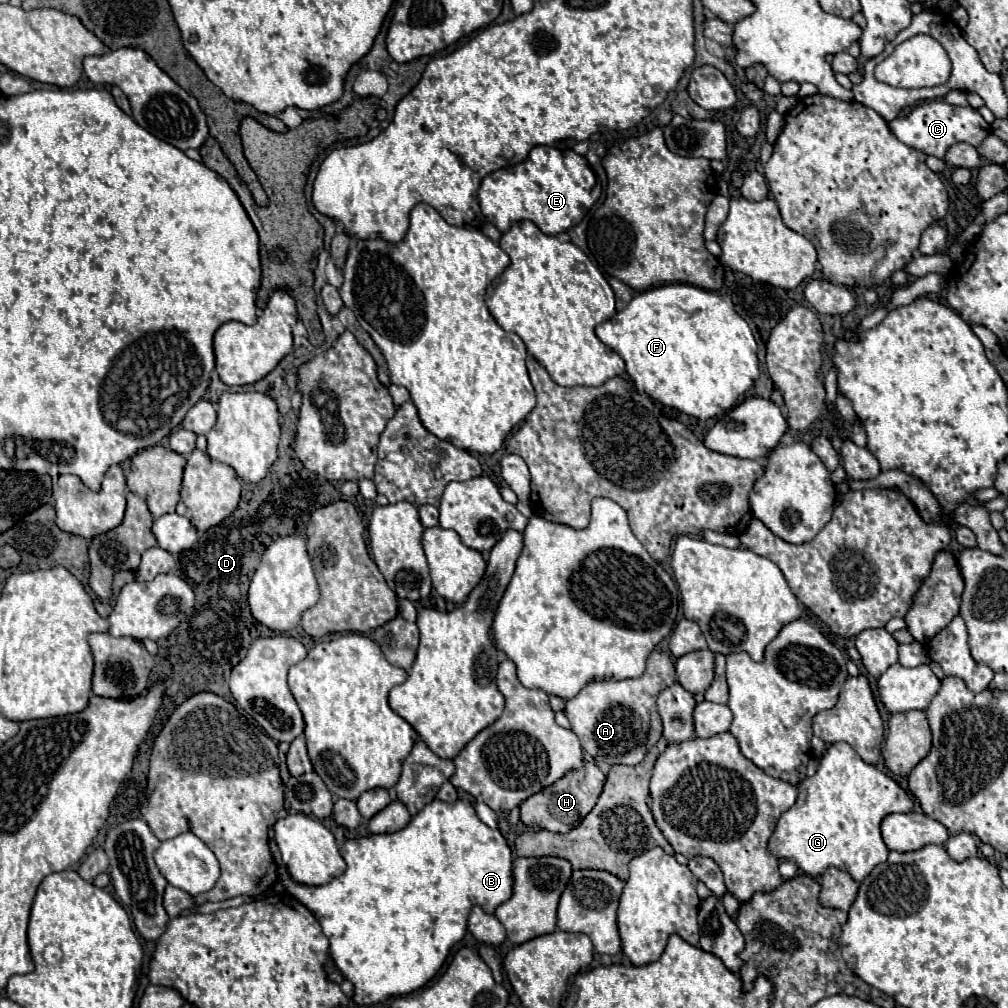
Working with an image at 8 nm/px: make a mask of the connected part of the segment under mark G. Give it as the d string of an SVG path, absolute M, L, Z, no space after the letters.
M834 743L824 753L820 767L814 777L806 777L798 785L798 799L776 823L776 829L768 841L768 849L778 861L794 861L798 869L810 877L820 877L828 867L850 873L854 881L862 881L876 865L888 859L888 847L880 835L880 821L888 813L908 813L912 811L914 801L910 795L886 773L878 771L874 765L864 763L848 743Z

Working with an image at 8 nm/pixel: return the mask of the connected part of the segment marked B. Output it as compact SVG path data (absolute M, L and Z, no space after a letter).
M434 799L416 817L412 817L412 821L404 829L400 829L396 833L370 835L370 837L346 841L344 847L342 847L342 857L344 857L344 861L348 865L346 873L342 877L334 879L332 883L324 885L324 887L296 887L296 883L292 883L292 879L288 879L288 875L284 877L284 885L286 885L288 893L292 893L296 899L300 899L300 903L304 903L316 915L318 923L322 925L324 935L330 941L330 955L332 955L336 967L344 973L346 979L350 979L354 983L354 1001L358 1005L376 1005L376 1003L386 1001L388 997L408 995L408 993L424 987L438 973L438 969L444 965L452 945L458 943L466 935L468 915L470 915L472 907L478 905L478 907L482 907L484 913L492 915L498 905L502 905L504 901L510 899L512 885L514 885L514 879L512 879L512 861L514 859L512 859L510 845L506 843L506 839L502 837L500 831L490 829L488 825L484 825L478 819L478 815L474 811L474 805L470 801L466 801L466 799L456 799L454 803L444 803L440 799Z

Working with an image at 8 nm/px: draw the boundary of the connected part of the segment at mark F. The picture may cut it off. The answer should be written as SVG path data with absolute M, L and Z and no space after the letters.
M674 283L674 285L660 285L660 287L654 287L654 289L648 289L648 291L642 291L638 293L622 311L618 311L612 319L604 321L598 325L596 329L596 335L598 339L608 345L610 349L614 349L626 363L626 371L630 375L630 379L634 381L634 386L638 391L650 395L652 399L668 405L668 407L674 407L690 417L696 417L696 419L710 419L710 417L716 417L716 415L722 415L726 411L730 411L734 405L738 405L738 401L744 397L744 393L754 385L754 381L758 379L760 371L758 371L758 357L756 357L756 341L754 341L754 335L748 327L748 323L734 311L734 305L730 301L730 297L726 295L718 295L714 291L706 291L706 289L700 289L700 287L694 287L694 285L686 285L686 283Z

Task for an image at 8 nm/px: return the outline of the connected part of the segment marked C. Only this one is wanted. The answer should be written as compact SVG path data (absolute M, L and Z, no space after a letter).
M926 101L926 103L918 105L918 107L914 107L910 115L898 117L898 119L890 121L888 125L890 125L892 133L902 143L906 143L908 147L916 147L918 151L924 151L924 153L940 157L940 159L944 159L946 151L954 143L964 141L964 143L970 143L970 145L978 147L982 143L982 139L990 135L990 125L982 119L978 109L954 107L954 105L944 103L944 101Z

